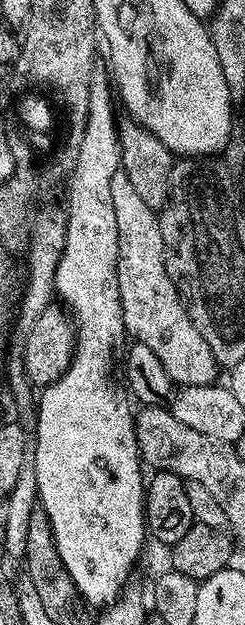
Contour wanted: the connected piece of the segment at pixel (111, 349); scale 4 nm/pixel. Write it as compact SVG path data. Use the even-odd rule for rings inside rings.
M93 70L82 145L78 149L78 161L66 180L68 207L66 206L65 249L58 261L55 285L55 294L59 302L65 303L63 306L74 328L72 363L67 371L62 372L54 382L39 392L38 406L35 408L34 454L30 459L31 466L37 473L39 506L44 508L50 521L58 557L62 557L66 573L70 573L78 593L92 609L105 609L119 598L120 592L133 578L132 566L139 561L140 550L144 547L144 539L146 540L146 475L140 472L142 460L136 440L134 411L124 404L111 375L116 342L126 335L118 293L118 221L114 217L114 204L110 194L110 181L114 181L114 173L121 170L115 106L117 104L114 102L114 87L110 82L109 72Z

